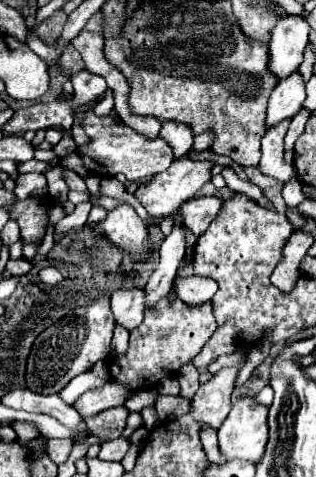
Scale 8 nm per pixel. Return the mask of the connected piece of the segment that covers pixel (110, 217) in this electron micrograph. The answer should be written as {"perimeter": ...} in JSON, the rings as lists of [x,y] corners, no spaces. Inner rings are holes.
{"perimeter":[[[121,203],[97,221],[97,227],[109,241],[129,251],[133,259],[145,259],[149,251],[149,233],[143,219],[129,203]]]}

